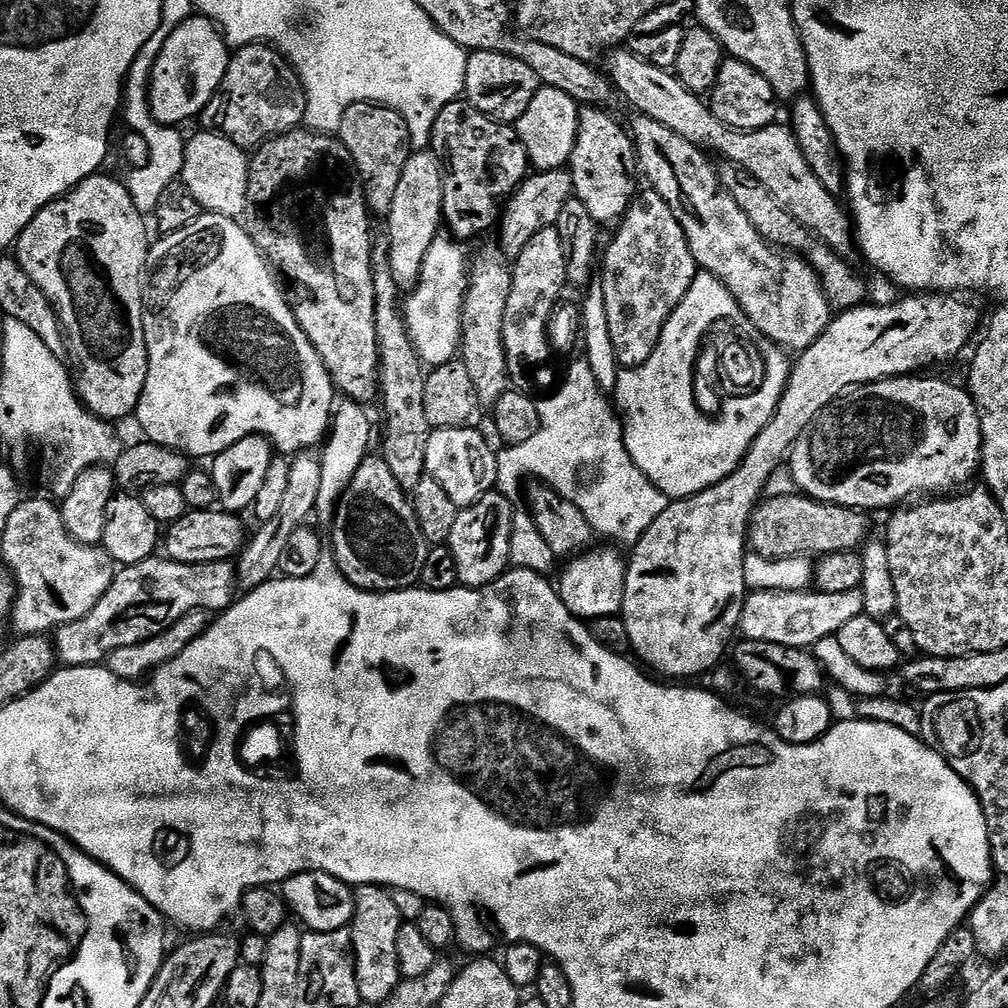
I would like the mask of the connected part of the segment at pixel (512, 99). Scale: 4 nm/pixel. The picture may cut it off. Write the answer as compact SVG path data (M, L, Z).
M474 52L466 62L463 95L467 103L501 124L515 125L516 120L526 114L526 106L530 106L534 94L541 87L538 74L534 74L526 62L518 62L518 58L513 56L501 52Z

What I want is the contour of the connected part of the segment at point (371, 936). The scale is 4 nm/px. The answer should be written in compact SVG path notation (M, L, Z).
M361 884L355 889L356 913L352 915L352 949L356 955L356 977L361 1001L379 1006L394 994L402 979L398 966L398 930L402 917L389 889L378 884Z

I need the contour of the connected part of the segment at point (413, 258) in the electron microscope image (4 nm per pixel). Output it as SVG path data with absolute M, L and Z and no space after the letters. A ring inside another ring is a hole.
M431 150L413 151L402 169L394 202L386 217L386 237L389 242L390 269L400 290L415 288L422 274L422 262L442 230L444 214L444 170L436 153Z

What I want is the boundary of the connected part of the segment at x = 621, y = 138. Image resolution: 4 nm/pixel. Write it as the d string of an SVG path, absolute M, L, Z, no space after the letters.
M584 106L578 118L578 134L567 169L572 173L575 199L590 210L597 225L615 225L623 220L638 191L638 157L636 145L629 133L614 117L600 106Z

